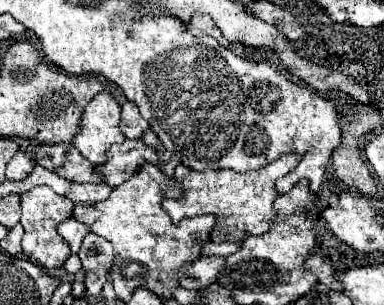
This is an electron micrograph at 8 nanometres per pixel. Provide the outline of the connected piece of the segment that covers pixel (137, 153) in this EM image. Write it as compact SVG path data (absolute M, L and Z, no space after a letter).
M127 139L121 145L113 145L109 149L109 157L101 169L105 169L107 183L111 187L121 185L129 177L133 177L145 163L159 165L157 153L143 139Z

